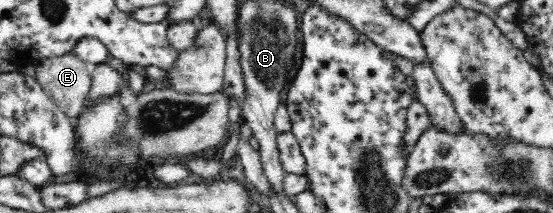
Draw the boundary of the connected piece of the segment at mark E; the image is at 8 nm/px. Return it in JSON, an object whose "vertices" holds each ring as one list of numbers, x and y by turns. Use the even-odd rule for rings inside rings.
{"vertices":[[67,53,61,57,53,57,39,61,34,66,36,80,45,93,58,105,58,108,71,119,84,112,86,99,92,85,92,65,83,61,75,53]]}

